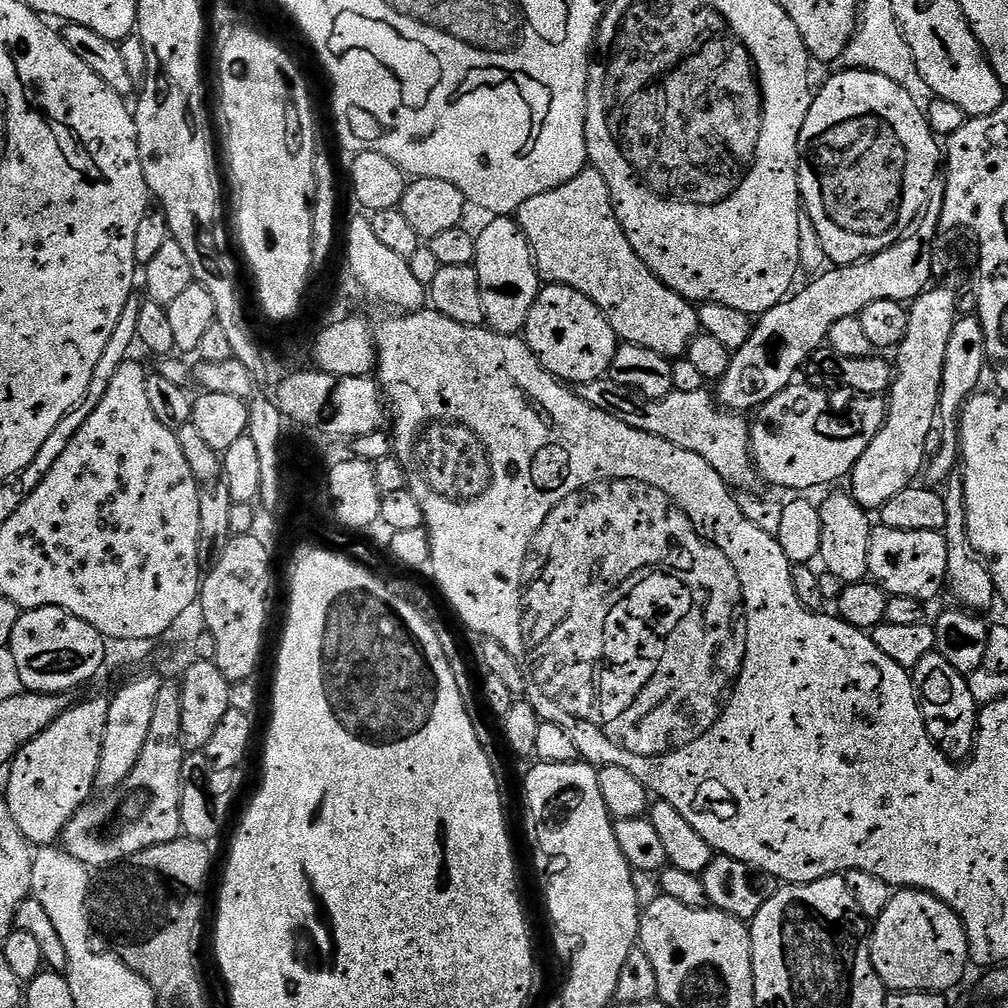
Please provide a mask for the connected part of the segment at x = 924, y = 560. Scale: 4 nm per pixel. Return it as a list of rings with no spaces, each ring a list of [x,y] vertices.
[[[873,527],[868,571],[889,597],[905,596],[931,602],[940,591],[945,591],[948,579],[944,533]]]

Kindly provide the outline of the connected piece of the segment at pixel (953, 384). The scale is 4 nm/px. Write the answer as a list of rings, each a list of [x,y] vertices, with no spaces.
[[[961,315],[956,321],[954,331],[950,333],[950,342],[946,346],[946,366],[942,370],[942,386],[940,387],[940,406],[938,420],[944,431],[944,440],[935,449],[934,455],[927,461],[927,483],[932,486],[947,485],[948,479],[957,471],[960,454],[960,425],[958,423],[964,405],[977,395],[980,379],[984,376],[984,363],[990,357],[986,350],[986,334],[982,330],[979,316]]]

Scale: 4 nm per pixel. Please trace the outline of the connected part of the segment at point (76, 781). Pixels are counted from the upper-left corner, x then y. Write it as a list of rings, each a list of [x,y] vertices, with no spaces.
[[[92,696],[81,704],[65,707],[53,724],[46,726],[12,757],[7,769],[10,818],[33,846],[52,846],[63,837],[64,827],[94,792],[98,762],[102,758],[102,734],[110,714],[109,697]]]

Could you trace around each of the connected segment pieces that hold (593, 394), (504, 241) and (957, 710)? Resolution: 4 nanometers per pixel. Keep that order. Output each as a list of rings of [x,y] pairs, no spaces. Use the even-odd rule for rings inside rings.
[[[607,378],[581,384],[578,391],[583,400],[590,402],[590,406],[610,414],[610,418],[618,418],[618,422],[626,422],[626,426],[634,426],[634,430],[666,438],[666,442],[674,442],[674,446],[682,446],[682,450],[690,450],[690,454],[706,458],[706,462],[718,470],[718,478],[722,478],[729,488],[752,490],[757,487],[758,473],[752,460],[749,421],[743,415],[718,406],[711,391],[694,394],[672,391],[661,400],[651,400]]]
[[[498,216],[489,219],[489,224],[485,226],[481,232],[478,232],[476,236],[476,263],[474,265],[476,273],[478,274],[478,286],[482,290],[482,310],[484,311],[484,319],[487,327],[491,328],[493,332],[501,332],[507,336],[514,336],[524,331],[524,323],[526,318],[530,314],[530,306],[534,306],[534,302],[538,298],[540,289],[542,287],[542,281],[540,279],[539,272],[536,271],[536,259],[532,256],[532,248],[528,245],[528,239],[526,234],[520,229],[519,223],[512,216]]]
[[[936,651],[926,654],[918,666],[911,669],[912,683],[920,697],[920,713],[928,725],[932,741],[948,755],[949,760],[964,762],[973,755],[978,731],[978,705],[969,677],[963,676],[942,654]]]

